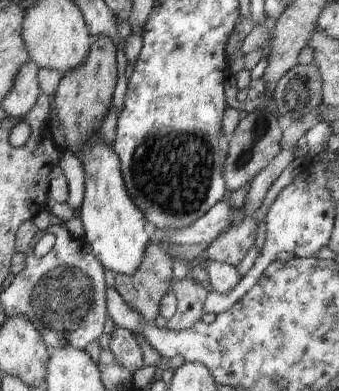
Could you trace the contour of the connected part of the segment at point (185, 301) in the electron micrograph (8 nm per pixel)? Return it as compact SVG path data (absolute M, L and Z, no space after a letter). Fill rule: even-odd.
M173 277L170 292L175 295L177 309L175 315L167 321L167 328L185 331L198 323L204 315L203 307L210 291L207 284L196 282L191 277L183 281Z

